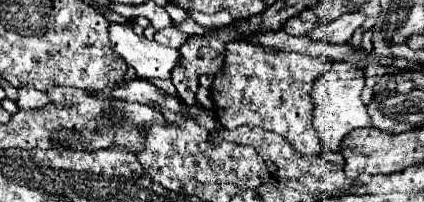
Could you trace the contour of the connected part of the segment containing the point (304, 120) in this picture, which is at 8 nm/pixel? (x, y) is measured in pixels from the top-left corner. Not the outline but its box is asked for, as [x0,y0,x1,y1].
[212,41,334,155]

